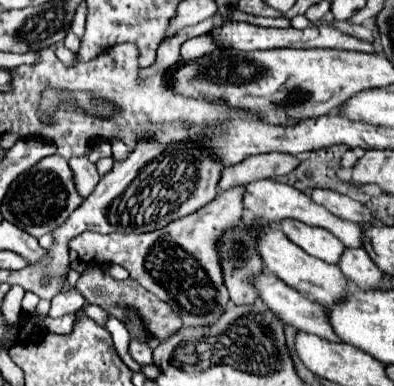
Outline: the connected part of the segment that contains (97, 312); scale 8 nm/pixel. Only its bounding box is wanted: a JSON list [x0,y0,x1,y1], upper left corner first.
[83,304,107,326]

